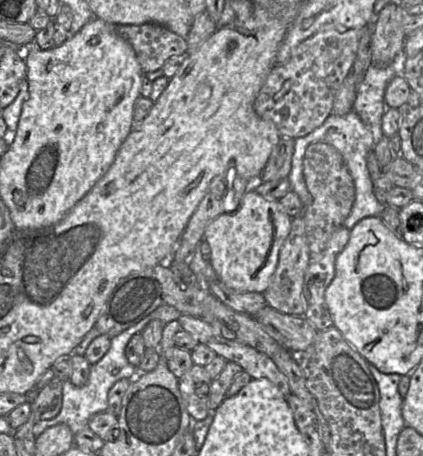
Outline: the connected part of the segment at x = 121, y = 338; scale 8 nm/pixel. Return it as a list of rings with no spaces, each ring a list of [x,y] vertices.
[[[162,305],[159,306],[152,313],[144,317],[137,324],[131,326],[126,329],[119,335],[115,336],[111,339],[111,346],[108,352],[103,356],[101,360],[97,363],[91,365],[90,367],[90,375],[87,383],[82,387],[77,387],[71,383],[70,380],[63,382],[63,400],[62,407],[58,415],[52,419],[48,420],[39,420],[35,422],[32,431],[35,437],[41,435],[46,429],[52,427],[54,425],[65,423],[72,430],[73,434],[80,432],[85,427],[89,426],[89,421],[97,413],[105,412],[108,407],[108,393],[110,388],[120,379],[128,378],[132,379],[137,376],[139,373],[139,368],[137,366],[132,365],[125,354],[125,349],[132,338],[133,335],[137,333],[142,333],[143,329],[146,325],[155,319],[162,321],[164,324],[168,322],[178,320],[181,316],[181,312],[178,311],[175,307],[170,305]]]

